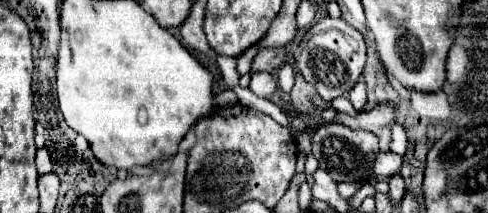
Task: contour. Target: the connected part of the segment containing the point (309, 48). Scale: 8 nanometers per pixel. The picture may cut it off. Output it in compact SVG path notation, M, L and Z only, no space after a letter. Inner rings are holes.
M325 16L305 32L295 54L295 64L305 80L315 84L319 96L329 102L337 96L345 96L359 82L365 66L365 40L361 32L349 26L345 20Z

